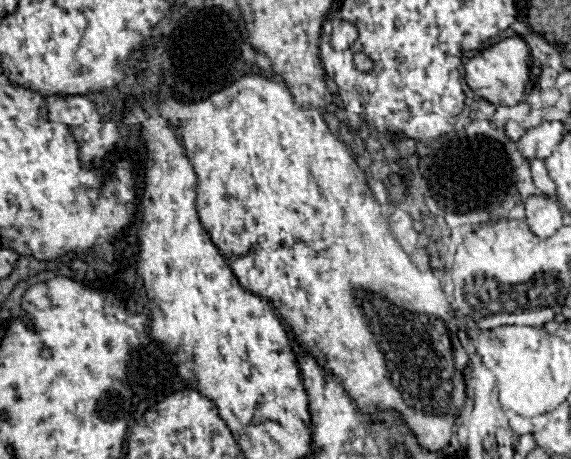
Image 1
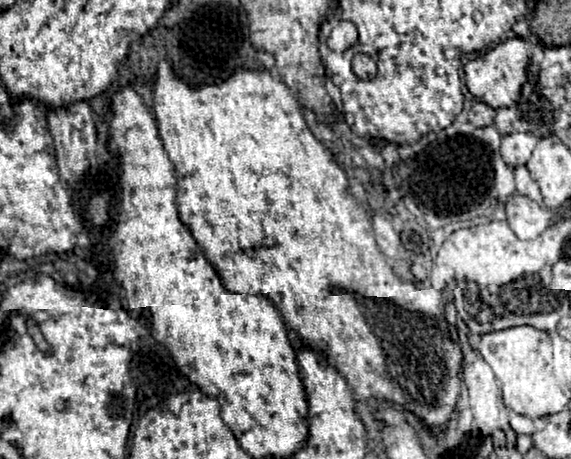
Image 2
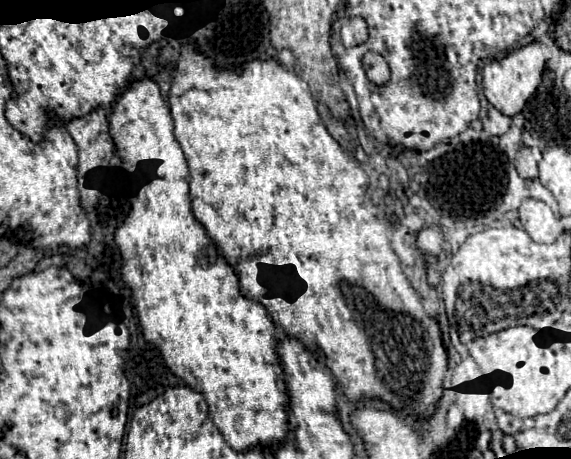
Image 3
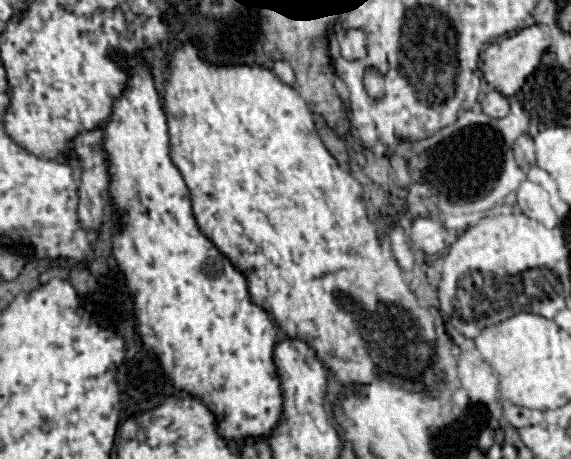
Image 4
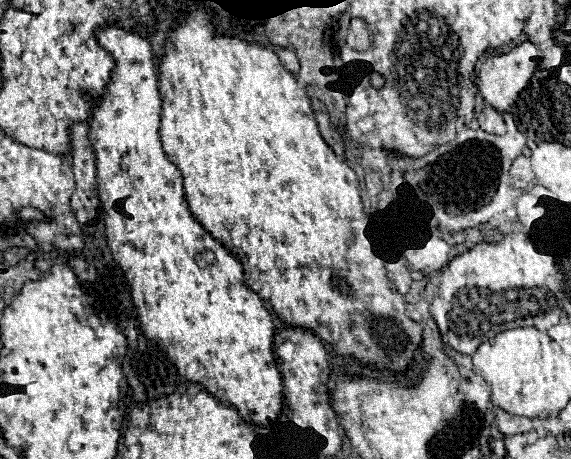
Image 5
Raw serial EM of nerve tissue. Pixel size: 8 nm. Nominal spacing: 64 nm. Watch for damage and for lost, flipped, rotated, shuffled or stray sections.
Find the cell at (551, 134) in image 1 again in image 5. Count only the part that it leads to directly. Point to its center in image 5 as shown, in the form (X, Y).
(522, 175)

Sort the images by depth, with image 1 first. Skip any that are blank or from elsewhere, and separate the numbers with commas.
1, 2, 3, 4, 5

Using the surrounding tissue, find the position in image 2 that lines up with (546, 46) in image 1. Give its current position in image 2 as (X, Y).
(545, 47)

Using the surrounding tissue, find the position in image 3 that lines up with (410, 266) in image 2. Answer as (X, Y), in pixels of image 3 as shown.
(424, 264)

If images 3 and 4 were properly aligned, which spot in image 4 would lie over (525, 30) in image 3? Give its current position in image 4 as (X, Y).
(526, 10)

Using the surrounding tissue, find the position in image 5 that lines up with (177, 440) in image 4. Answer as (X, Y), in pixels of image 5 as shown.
(185, 432)

